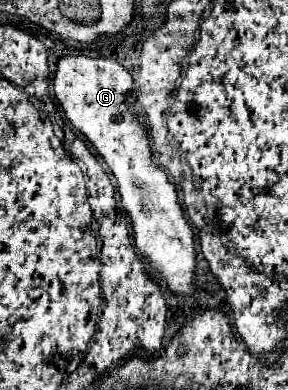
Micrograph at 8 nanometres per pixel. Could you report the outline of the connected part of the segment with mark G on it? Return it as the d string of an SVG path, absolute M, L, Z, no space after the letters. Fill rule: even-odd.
M66 56L58 60L54 78L56 98L72 126L86 136L112 170L122 196L122 208L132 218L136 248L158 268L162 280L174 294L190 296L196 278L194 234L184 218L172 182L164 180L166 174L152 160L146 128L126 104L128 92L135 88L130 72L114 58Z

